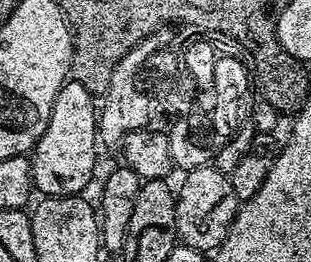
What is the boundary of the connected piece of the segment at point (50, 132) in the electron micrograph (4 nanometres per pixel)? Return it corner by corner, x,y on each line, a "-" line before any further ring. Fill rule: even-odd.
66,81
53,105
51,120
31,151
32,185
41,189
42,195
77,196
92,180
99,147
98,117
94,94
79,81

